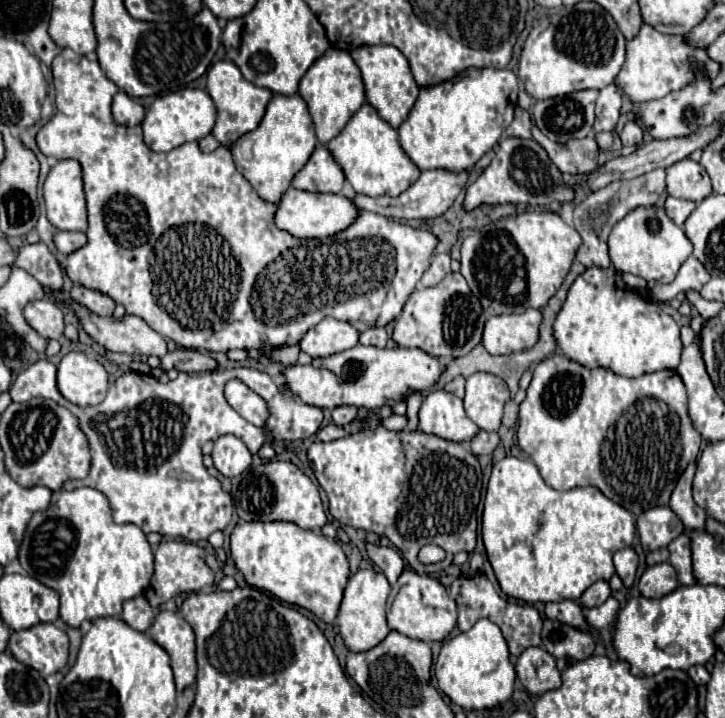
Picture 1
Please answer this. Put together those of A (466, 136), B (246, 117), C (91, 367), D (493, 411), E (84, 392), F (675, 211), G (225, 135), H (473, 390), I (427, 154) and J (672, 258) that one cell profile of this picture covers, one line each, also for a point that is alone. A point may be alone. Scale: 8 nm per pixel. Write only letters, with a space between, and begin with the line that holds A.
A I
B G
C E
D H
F
J

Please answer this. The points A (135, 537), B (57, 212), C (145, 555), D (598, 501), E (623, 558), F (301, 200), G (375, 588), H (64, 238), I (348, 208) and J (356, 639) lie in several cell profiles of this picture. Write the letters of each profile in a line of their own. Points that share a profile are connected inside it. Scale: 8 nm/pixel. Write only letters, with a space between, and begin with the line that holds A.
A C
B
D
E
F I
G J
H

